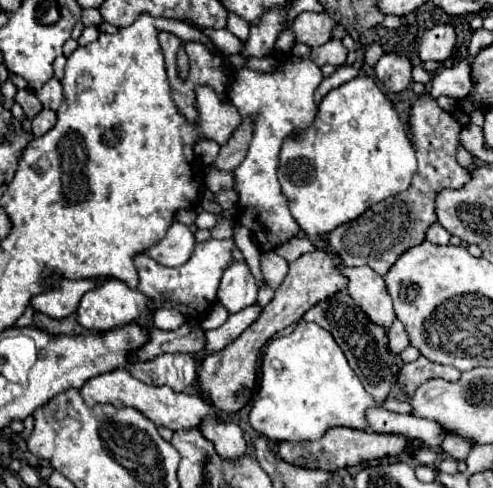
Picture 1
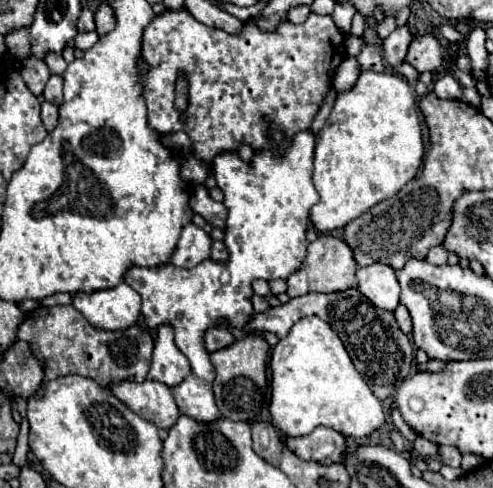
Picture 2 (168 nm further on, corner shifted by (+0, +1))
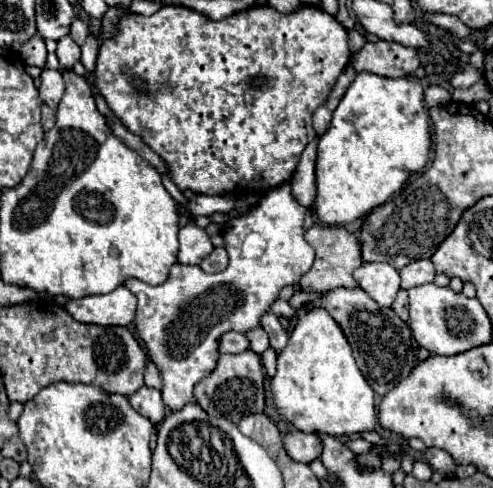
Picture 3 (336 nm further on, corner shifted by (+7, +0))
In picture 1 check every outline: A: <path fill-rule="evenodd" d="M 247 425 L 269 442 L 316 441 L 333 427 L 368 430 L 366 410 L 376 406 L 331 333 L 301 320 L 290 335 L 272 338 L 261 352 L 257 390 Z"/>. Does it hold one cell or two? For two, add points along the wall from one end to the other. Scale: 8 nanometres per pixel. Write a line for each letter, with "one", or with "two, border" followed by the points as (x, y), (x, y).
A: one

